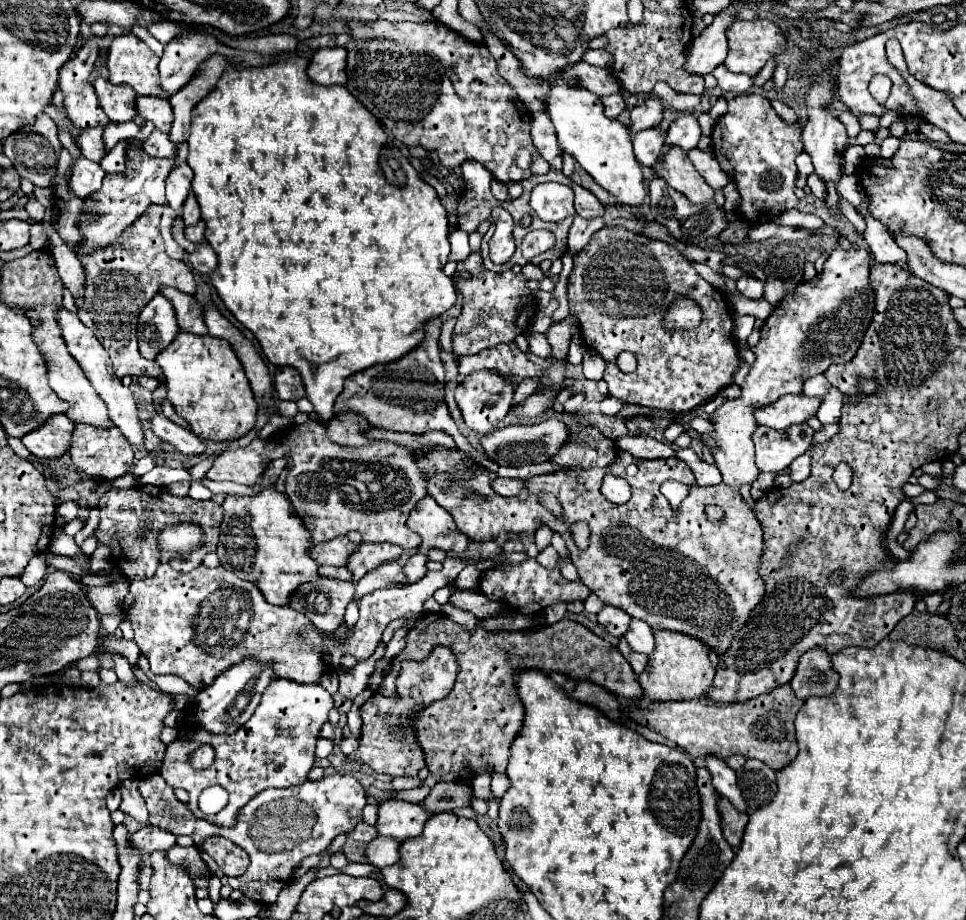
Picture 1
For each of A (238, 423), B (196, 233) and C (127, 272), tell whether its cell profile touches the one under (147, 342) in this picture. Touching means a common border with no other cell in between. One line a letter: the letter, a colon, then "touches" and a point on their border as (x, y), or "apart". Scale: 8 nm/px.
A: touches (167, 346)
B: apart
C: touches (136, 331)

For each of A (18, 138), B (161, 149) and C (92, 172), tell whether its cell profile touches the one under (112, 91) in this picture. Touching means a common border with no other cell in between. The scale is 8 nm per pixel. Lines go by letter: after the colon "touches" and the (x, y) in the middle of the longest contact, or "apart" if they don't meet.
A: apart
B: apart
C: apart

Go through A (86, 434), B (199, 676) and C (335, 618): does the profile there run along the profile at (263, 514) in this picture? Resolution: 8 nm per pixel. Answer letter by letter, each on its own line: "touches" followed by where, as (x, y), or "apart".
A: apart
B: touches (255, 585)
C: touches (300, 585)

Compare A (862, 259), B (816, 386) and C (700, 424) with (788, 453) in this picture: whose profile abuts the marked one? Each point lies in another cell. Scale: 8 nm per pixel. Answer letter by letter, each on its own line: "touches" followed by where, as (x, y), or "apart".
A: touches (754, 449)
B: apart
C: apart

